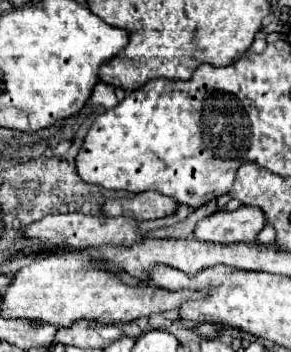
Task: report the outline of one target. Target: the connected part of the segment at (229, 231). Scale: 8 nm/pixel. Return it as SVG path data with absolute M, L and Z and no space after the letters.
M242 205L236 211L218 211L202 219L194 237L210 243L252 243L256 235L264 229L266 217L260 207Z

